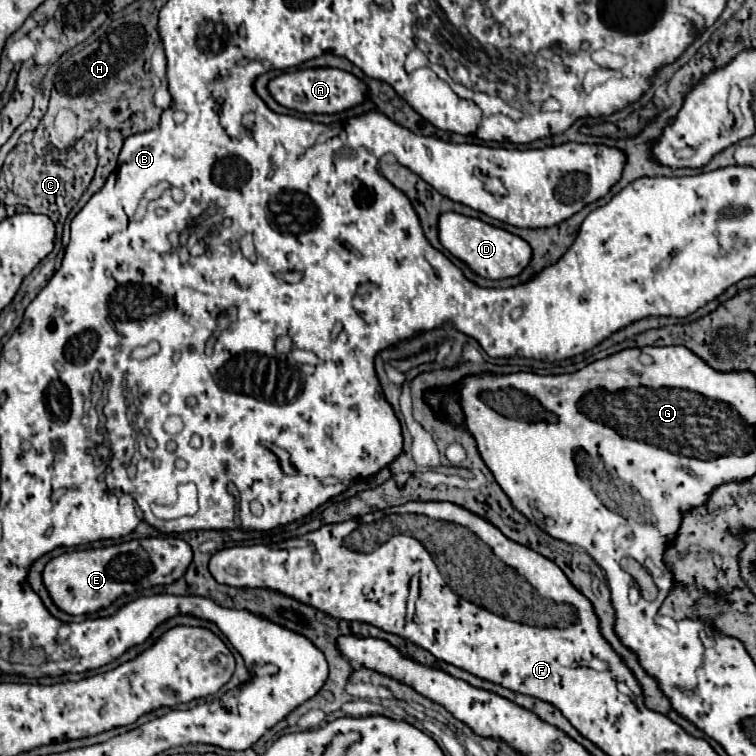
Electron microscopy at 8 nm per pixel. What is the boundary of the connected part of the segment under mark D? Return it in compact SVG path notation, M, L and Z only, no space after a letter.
M443 213L443 215L439 215L437 229L439 229L441 245L453 257L463 261L471 271L475 271L477 275L481 275L485 279L515 277L525 269L525 265L531 259L531 247L527 247L527 243L521 237L517 237L505 229L487 225L481 219L465 217L459 213Z

